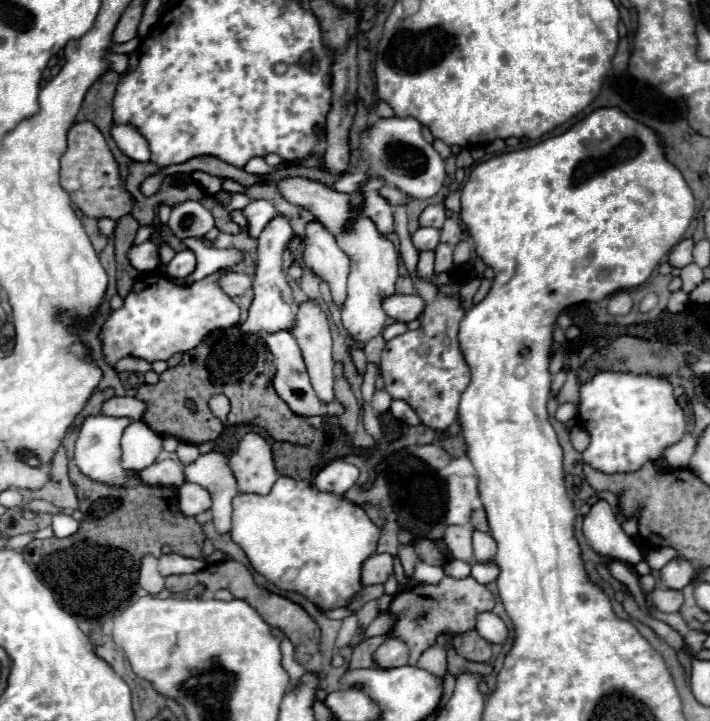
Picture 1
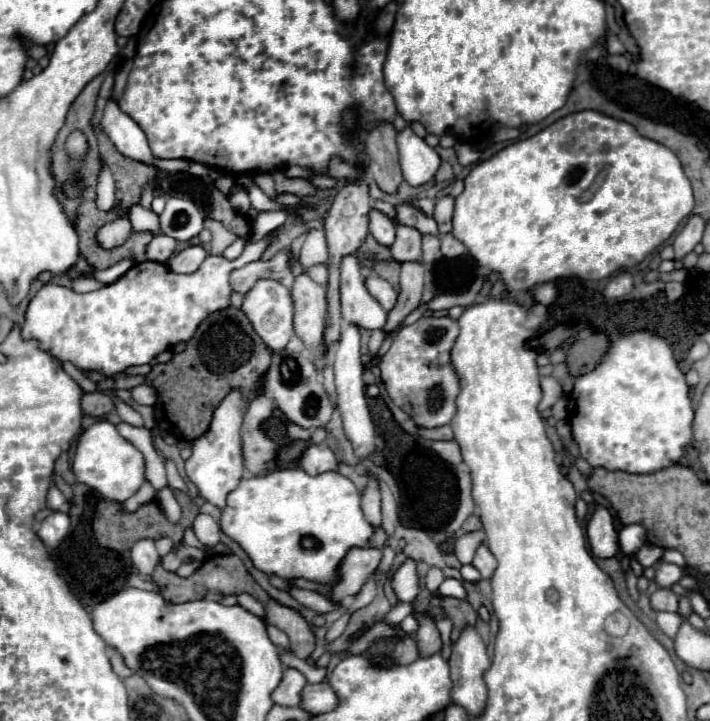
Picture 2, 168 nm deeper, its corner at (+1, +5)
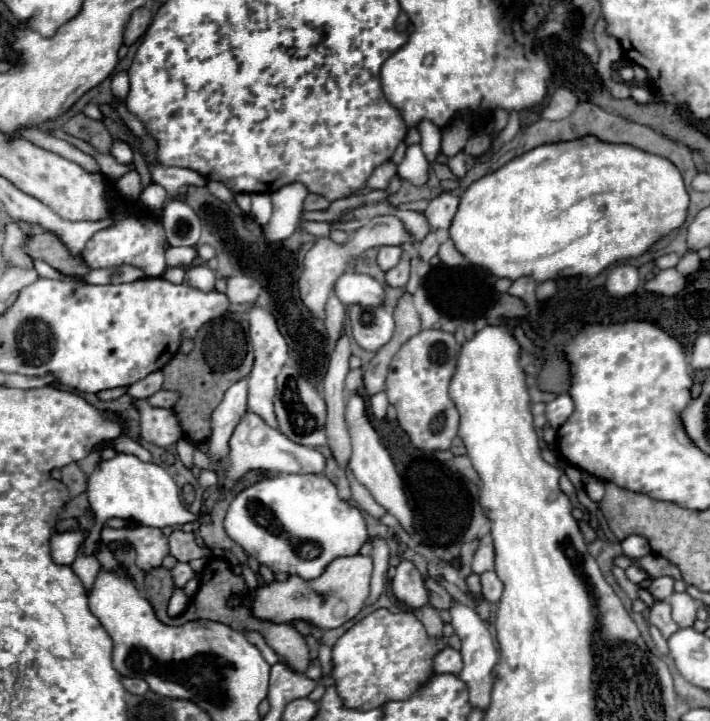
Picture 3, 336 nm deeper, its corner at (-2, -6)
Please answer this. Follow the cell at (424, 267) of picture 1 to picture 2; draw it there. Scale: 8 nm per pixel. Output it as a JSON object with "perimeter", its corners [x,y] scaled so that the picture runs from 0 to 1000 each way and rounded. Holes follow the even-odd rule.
{"perimeter":[[[568,363],[565,366],[565,402],[556,427],[545,438],[542,460],[556,458],[573,436],[579,436],[593,422],[593,405],[599,391],[599,369],[593,363]]]}

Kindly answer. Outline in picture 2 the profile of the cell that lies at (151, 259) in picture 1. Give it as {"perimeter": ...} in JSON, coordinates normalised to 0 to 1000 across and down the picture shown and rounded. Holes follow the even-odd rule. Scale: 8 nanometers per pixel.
{"perimeter":[[[221,325],[221,327],[210,336],[210,341],[207,341],[207,361],[235,363],[235,358],[246,350],[246,341],[249,341],[249,333],[241,333],[238,327]]]}

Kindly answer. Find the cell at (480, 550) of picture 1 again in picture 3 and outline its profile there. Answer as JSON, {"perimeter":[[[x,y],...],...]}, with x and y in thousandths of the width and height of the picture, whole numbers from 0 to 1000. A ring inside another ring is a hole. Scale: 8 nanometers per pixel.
{"perimeter":[[[696,792],[679,795],[679,825],[690,834],[690,836],[701,836],[704,825],[707,825],[707,806],[701,803],[701,798]]]}

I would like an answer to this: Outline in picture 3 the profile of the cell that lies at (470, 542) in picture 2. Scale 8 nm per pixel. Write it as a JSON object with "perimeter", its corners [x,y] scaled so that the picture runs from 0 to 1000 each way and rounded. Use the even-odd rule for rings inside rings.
{"perimeter":[[[682,742],[676,748],[676,756],[668,767],[668,778],[665,778],[665,792],[668,795],[685,795],[696,789],[696,756],[693,756],[693,745]]]}

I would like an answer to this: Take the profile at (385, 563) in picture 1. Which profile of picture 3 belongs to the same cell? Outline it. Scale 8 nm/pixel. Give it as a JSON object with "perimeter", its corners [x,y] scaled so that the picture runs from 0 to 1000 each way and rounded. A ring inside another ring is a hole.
{"perimeter":[[[496,770],[470,775],[462,789],[448,803],[425,803],[420,798],[408,798],[400,806],[366,809],[361,817],[349,817],[346,825],[327,825],[324,842],[341,842],[341,836],[352,836],[352,847],[358,847],[361,859],[377,864],[411,864],[411,861],[434,861],[437,867],[465,875],[487,861],[493,861],[515,836],[521,822],[521,798],[524,798],[524,773]]]}

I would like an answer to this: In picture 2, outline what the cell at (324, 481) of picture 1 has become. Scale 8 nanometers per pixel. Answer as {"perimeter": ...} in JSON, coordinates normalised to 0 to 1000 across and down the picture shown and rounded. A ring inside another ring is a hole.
{"perimeter":[[[441,616],[441,619],[435,619],[435,621],[427,627],[421,644],[424,644],[424,649],[427,649],[432,657],[438,657],[438,660],[475,652],[475,646],[477,646],[472,630],[469,630],[461,619],[455,619],[455,616]]]}

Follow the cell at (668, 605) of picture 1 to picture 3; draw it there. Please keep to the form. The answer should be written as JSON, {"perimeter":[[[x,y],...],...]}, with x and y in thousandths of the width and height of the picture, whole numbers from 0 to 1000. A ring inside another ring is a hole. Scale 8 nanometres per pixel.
{"perimeter":[[[935,834],[921,836],[921,842],[915,845],[915,867],[927,870],[935,883],[944,883],[955,872],[955,867],[946,859],[941,836],[935,836]]]}

